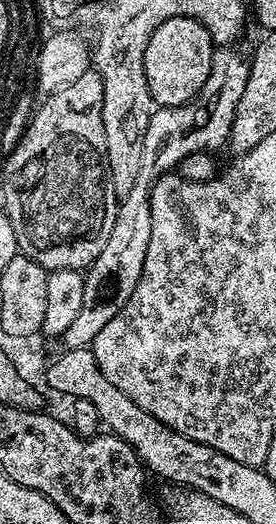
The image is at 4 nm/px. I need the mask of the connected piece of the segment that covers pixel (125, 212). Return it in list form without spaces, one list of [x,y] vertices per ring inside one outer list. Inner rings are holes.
[[[239,47],[216,48],[209,79],[197,91],[193,99],[184,105],[164,105],[156,108],[149,119],[149,127],[145,130],[145,148],[141,151],[141,171],[137,171],[136,182],[120,200],[120,207],[108,226],[105,246],[97,255],[94,263],[84,272],[84,298],[77,319],[64,331],[61,343],[66,349],[88,348],[101,328],[105,327],[119,313],[119,308],[126,301],[124,294],[113,299],[102,297],[105,285],[119,274],[120,281],[125,284],[126,294],[133,292],[144,267],[145,252],[148,250],[149,238],[152,235],[152,187],[157,178],[174,170],[189,155],[216,151],[228,144],[233,119],[237,111],[237,103],[241,103],[241,95],[245,95],[245,87],[252,80],[252,62],[242,53]]]

